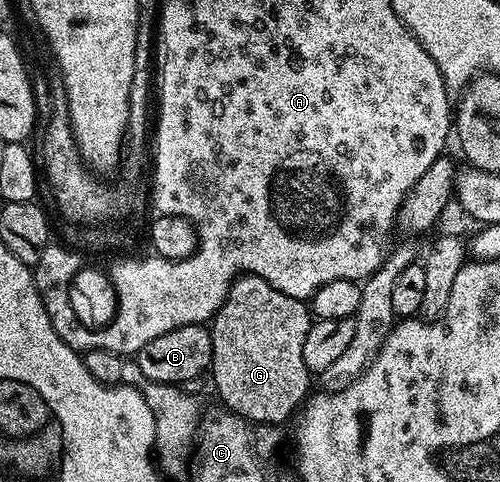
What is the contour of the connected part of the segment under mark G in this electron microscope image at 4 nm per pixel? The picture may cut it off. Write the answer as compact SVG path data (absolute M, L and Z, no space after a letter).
M241 274L234 282L232 288L228 291L228 296L224 299L224 304L216 310L215 315L210 320L210 330L212 332L212 365L210 376L212 383L216 386L216 391L220 394L220 399L225 408L231 411L233 415L240 416L241 419L252 425L284 425L284 422L291 420L297 414L298 408L309 398L308 379L310 373L306 369L306 361L302 361L302 345L306 345L306 333L312 328L314 322L310 314L310 307L303 299L295 299L262 281L262 277L257 275Z

